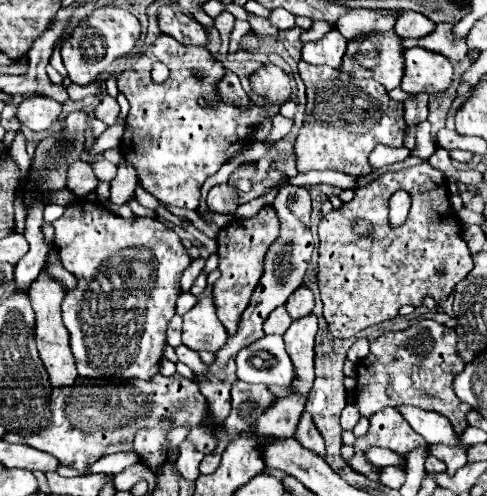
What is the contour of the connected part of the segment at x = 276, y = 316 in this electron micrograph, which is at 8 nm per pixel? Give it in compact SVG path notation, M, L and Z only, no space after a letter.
M278 308L278 312L272 312L264 324L264 332L266 334L284 334L286 328L292 324L290 314L286 312L286 308Z

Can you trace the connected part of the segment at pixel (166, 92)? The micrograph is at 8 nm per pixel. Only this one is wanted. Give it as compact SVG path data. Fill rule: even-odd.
M160 34L132 68L116 76L118 90L128 98L132 110L132 116L126 118L120 152L126 162L130 154L140 186L164 204L196 210L204 180L254 142L254 130L266 116L264 102L252 102L246 112L222 102L216 88L224 74L224 66L206 48L182 48L174 38ZM154 62L164 62L170 68L170 76L162 84L156 84L150 76ZM194 68L202 72L202 80L194 76ZM198 98L208 100L208 106L196 104Z

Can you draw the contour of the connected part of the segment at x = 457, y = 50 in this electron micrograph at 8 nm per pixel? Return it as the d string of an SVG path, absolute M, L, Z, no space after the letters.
M438 24L436 30L426 36L426 40L404 40L404 46L406 48L412 48L412 46L426 46L428 50L434 50L442 56L446 56L448 60L454 60L454 62L462 62L468 54L468 44L466 44L466 38L456 38L454 32L452 32L454 24Z

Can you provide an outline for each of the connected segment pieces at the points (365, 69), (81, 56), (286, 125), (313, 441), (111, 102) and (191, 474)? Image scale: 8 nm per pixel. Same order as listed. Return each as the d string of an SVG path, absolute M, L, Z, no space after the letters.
M388 30L388 32L372 32L372 34L366 34L366 36L358 36L356 40L350 40L344 62L342 62L342 72L356 76L356 78L374 78L386 90L398 88L400 80L404 76L402 38L398 38L398 34L394 30Z
M104 6L94 10L86 20L78 24L78 28L70 34L70 40L66 40L60 46L60 54L70 80L80 86L94 82L96 76L102 74L106 66L110 66L116 58L128 54L134 48L138 36L140 36L140 22L128 10L114 6Z
M276 114L276 116L272 118L272 130L270 130L270 134L264 138L264 144L276 144L280 138L284 138L284 136L290 132L290 128L292 128L292 120L280 122L280 114Z
M304 412L304 414L302 414L302 418L300 418L300 424L298 424L298 428L296 428L294 438L296 438L302 446L306 446L306 448L310 448L310 450L314 450L314 452L320 452L320 456L326 456L322 434L320 434L320 432L318 432L318 428L314 426L312 416L310 416L308 412Z
M104 96L100 100L100 104L94 108L94 118L102 120L106 126L112 126L116 122L116 118L118 118L118 112L120 112L118 102L114 98L110 98L110 96Z
M184 440L178 446L178 460L176 460L176 466L178 466L178 472L182 474L182 478L196 480L196 476L200 474L198 464L202 462L202 458L204 458L204 454L198 452L190 440Z

